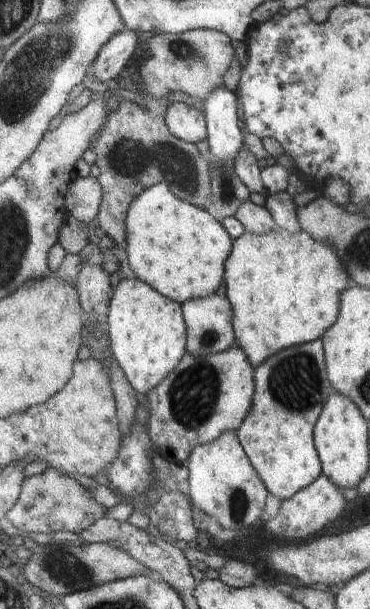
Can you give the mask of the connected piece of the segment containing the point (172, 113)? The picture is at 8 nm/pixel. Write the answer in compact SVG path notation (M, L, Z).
M170 103L164 118L166 128L169 128L174 138L190 144L207 140L205 114L199 109L192 108L186 103Z

